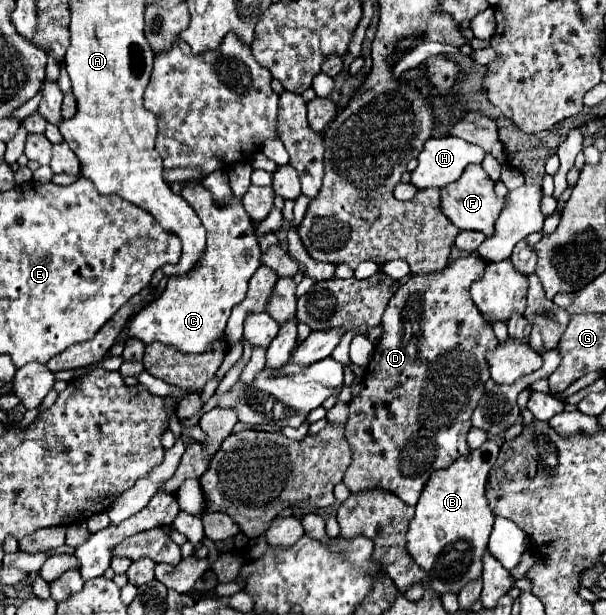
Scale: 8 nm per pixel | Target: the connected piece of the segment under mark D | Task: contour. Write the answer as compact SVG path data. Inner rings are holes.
M469 254L469 256L463 256L459 260L455 260L453 264L449 264L443 272L437 272L437 274L423 274L423 276L411 276L395 294L393 298L389 300L387 304L387 310L383 314L383 336L379 338L379 342L375 344L375 352L373 352L373 360L369 362L367 366L367 372L365 372L365 380L363 380L363 388L361 388L361 394L349 402L351 410L349 410L349 420L347 420L347 426L345 426L345 438L351 446L351 454L353 454L353 462L351 466L347 468L345 472L345 486L351 490L351 492L359 492L359 490L367 490L367 488L383 488L383 490L389 490L393 494L397 494L405 504L409 506L415 506L417 504L417 498L427 482L427 478L439 470L439 468L447 468L449 464L453 464L459 456L467 456L471 450L467 446L467 432L471 428L471 414L479 402L479 398L483 396L483 390L485 390L485 382L489 380L489 364L485 360L485 354L493 348L497 348L497 338L493 334L493 328L483 320L481 312L477 310L477 306L473 304L471 296L469 296L469 288L471 284L481 278L483 270L485 270L485 260L477 254Z

